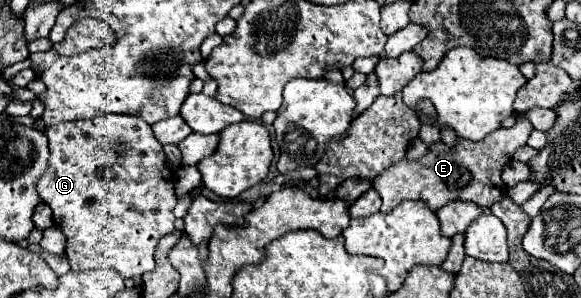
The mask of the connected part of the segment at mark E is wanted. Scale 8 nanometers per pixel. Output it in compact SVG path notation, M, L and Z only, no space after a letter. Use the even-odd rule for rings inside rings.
M517 114L517 126L497 128L481 142L459 140L453 148L439 142L417 162L403 158L401 162L383 170L383 174L373 180L373 188L383 200L381 212L391 212L403 200L423 200L433 212L453 200L473 202L479 208L491 208L491 204L503 200L503 196L507 194L507 186L501 180L501 172L511 160L513 152L527 144L527 136L531 134L531 130L531 122L525 116Z

